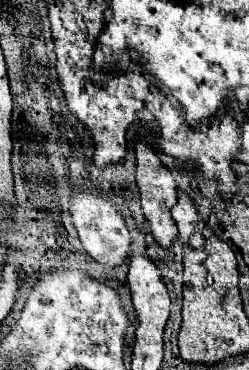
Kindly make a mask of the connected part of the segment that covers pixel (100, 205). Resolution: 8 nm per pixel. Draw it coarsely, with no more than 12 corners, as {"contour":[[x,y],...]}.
{"contour":[[72,193],[70,215],[84,251],[104,267],[130,255],[118,207]]}

